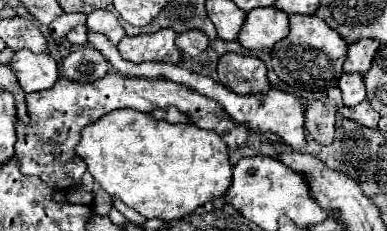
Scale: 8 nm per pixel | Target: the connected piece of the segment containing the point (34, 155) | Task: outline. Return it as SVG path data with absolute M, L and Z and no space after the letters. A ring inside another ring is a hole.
M104 75L98 81L82 85L82 83L74 83L60 77L52 89L26 95L30 123L24 125L22 121L16 121L16 137L18 137L16 159L20 161L20 171L24 175L40 177L44 183L48 183L56 191L74 189L80 185L80 179L86 173L86 163L76 155L74 147L80 141L80 131L88 123L104 117L114 109L128 107L128 109L150 113L154 109L162 109L168 105L176 105L178 109L182 109L186 115L194 119L198 127L216 131L230 149L238 149L246 145L246 137L248 137L246 127L238 127L234 121L230 121L226 111L216 101L202 97L196 91L180 87L172 81Z

